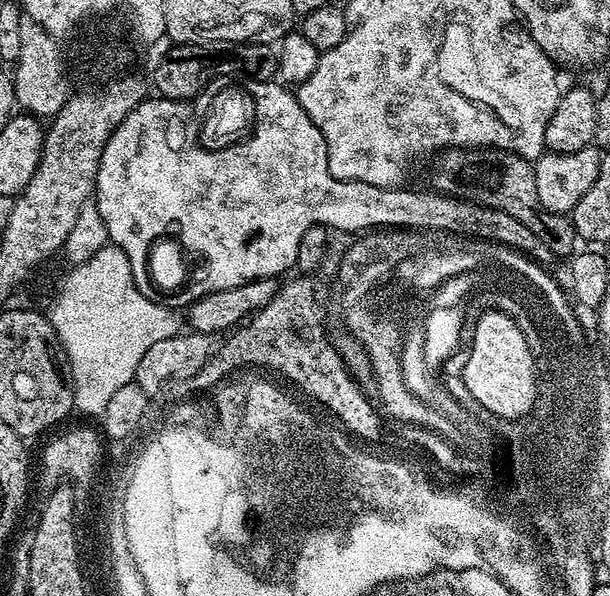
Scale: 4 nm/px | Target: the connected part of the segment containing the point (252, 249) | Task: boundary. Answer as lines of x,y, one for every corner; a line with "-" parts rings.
221,76
208,82
204,90
191,101
165,99
163,97
145,98
143,103
139,103
124,118
122,125
118,125
118,129
114,129
110,141
104,147
98,177
96,178
94,202
98,213
102,213
102,221
106,221
108,226
109,240
124,250
130,261
130,273
134,273
134,281
138,285
138,289
142,294
148,295
150,301
162,303
165,307
176,309
179,308
178,305
182,305
182,307
189,306
194,300
201,299
201,297
210,293
218,293
222,289
234,289
238,285
249,283
255,279
280,277
280,274
287,267
291,268
295,264
298,257
298,241
302,241
302,233
306,233
306,229
317,225
327,227
336,233
349,233
348,231
368,233
373,229
411,228
423,232
444,232
451,237
469,235
472,241
489,240
494,243
501,243
502,246
512,247
541,265
548,265
548,262
553,262
552,251
546,249
546,245
542,245
542,241
538,241
538,237
534,237
534,233
530,233
530,229
526,229
526,225
522,225
522,221
514,221
514,217
510,217
510,213
495,211
489,207
483,207
480,203
471,203
465,199
455,199
453,195
442,195
440,192
431,189
404,191
405,189
400,187
379,187
378,185
355,183
349,179
335,179
328,168
328,150
326,149
322,129
318,125
314,125
314,121
306,113
306,109
302,109
302,105
296,99
295,94
280,81
271,83
249,82
246,90
256,104
255,122
250,134
247,136
249,139
245,143
236,141
231,145
224,145
218,151
208,150
201,144
202,118
207,114
209,105
218,93
224,92
229,87
230,77

